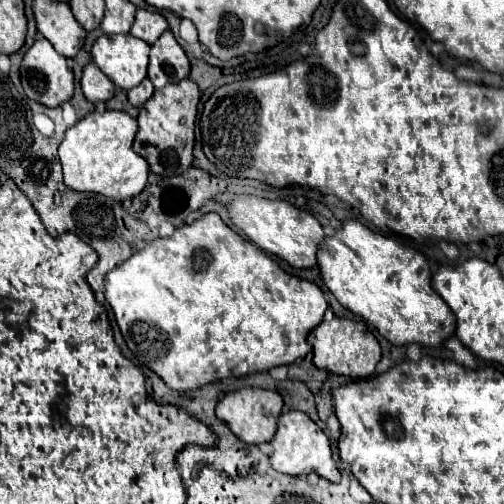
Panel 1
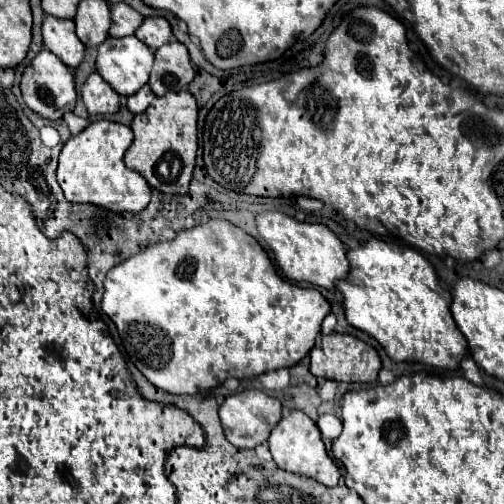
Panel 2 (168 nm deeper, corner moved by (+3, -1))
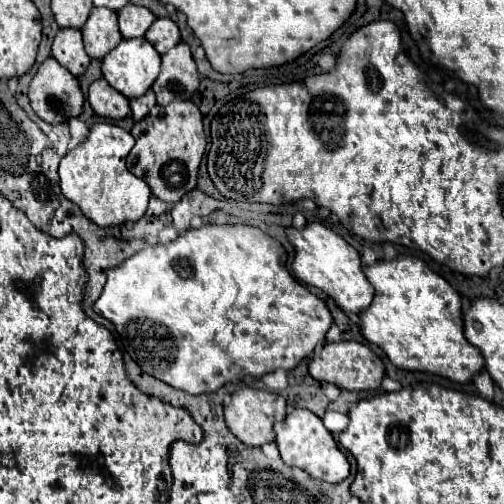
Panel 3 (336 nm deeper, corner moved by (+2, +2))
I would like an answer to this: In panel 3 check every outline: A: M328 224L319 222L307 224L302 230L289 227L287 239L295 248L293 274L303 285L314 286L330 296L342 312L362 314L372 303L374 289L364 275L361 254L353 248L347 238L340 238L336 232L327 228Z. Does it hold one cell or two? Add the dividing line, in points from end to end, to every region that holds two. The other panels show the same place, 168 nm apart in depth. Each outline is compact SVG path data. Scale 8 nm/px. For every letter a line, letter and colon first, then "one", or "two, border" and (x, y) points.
A: one

